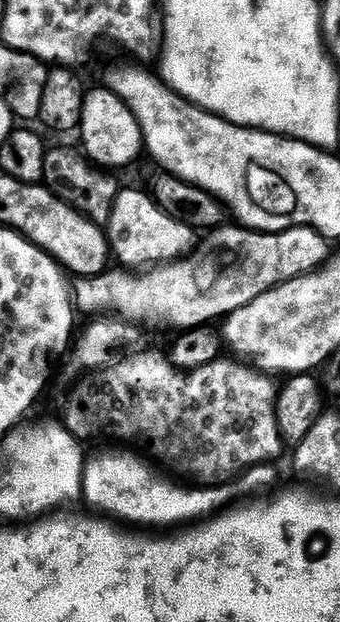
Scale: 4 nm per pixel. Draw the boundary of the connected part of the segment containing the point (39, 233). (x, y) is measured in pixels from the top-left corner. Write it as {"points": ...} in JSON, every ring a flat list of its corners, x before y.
{"points":[[43,185,41,205,37,207,35,217,29,221,28,241,37,244,75,277,104,274,108,270,107,258,110,260,113,255,104,228,91,222,82,210,72,207,67,200,60,199,54,191]]}

